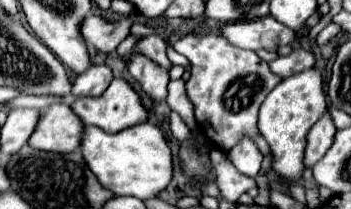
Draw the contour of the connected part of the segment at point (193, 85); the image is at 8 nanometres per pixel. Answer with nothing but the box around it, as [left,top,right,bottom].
[173,33,281,151]

